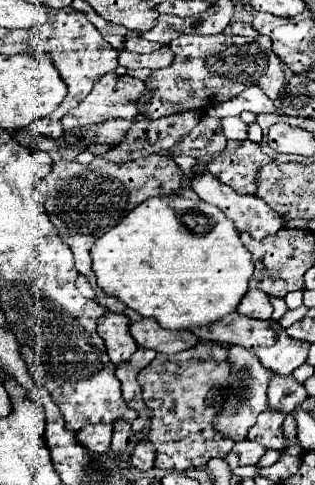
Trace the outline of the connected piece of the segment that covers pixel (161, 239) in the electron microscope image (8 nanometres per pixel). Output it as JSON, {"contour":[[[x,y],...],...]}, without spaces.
{"contour":[[[182,196],[148,198],[110,232],[98,238],[90,256],[98,286],[106,294],[118,296],[128,308],[158,320],[158,324],[168,330],[212,326],[220,318],[236,312],[248,292],[248,282],[254,272],[252,254],[242,246],[234,222],[230,222],[230,218],[226,218],[216,206],[202,200],[192,202]]]}

